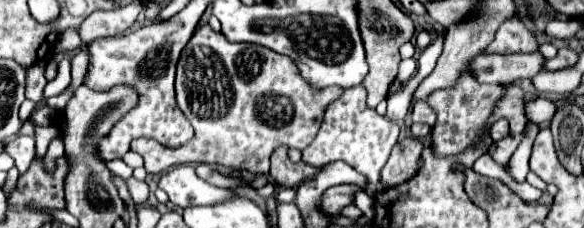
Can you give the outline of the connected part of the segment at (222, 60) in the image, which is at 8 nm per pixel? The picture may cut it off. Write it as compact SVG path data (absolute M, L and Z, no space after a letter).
M202 26L194 32L176 66L176 102L184 116L192 122L196 134L190 142L180 148L164 148L154 140L138 138L132 142L130 150L138 152L144 158L144 168L150 174L166 172L172 166L180 164L212 164L230 168L236 172L250 172L250 174L266 174L270 168L270 154L276 146L286 144L290 148L304 150L318 134L318 126L324 118L326 108L342 96L340 86L314 90L308 82L294 70L290 58L282 54L274 54L258 44L234 44L228 42L220 32L214 32L210 26Z

